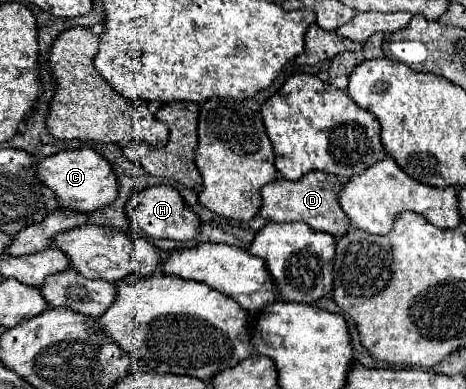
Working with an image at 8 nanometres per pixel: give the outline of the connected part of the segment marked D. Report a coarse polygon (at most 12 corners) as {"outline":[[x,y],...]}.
{"outline":[[309,171],[261,189],[259,215],[339,239],[351,227],[343,183]]}

